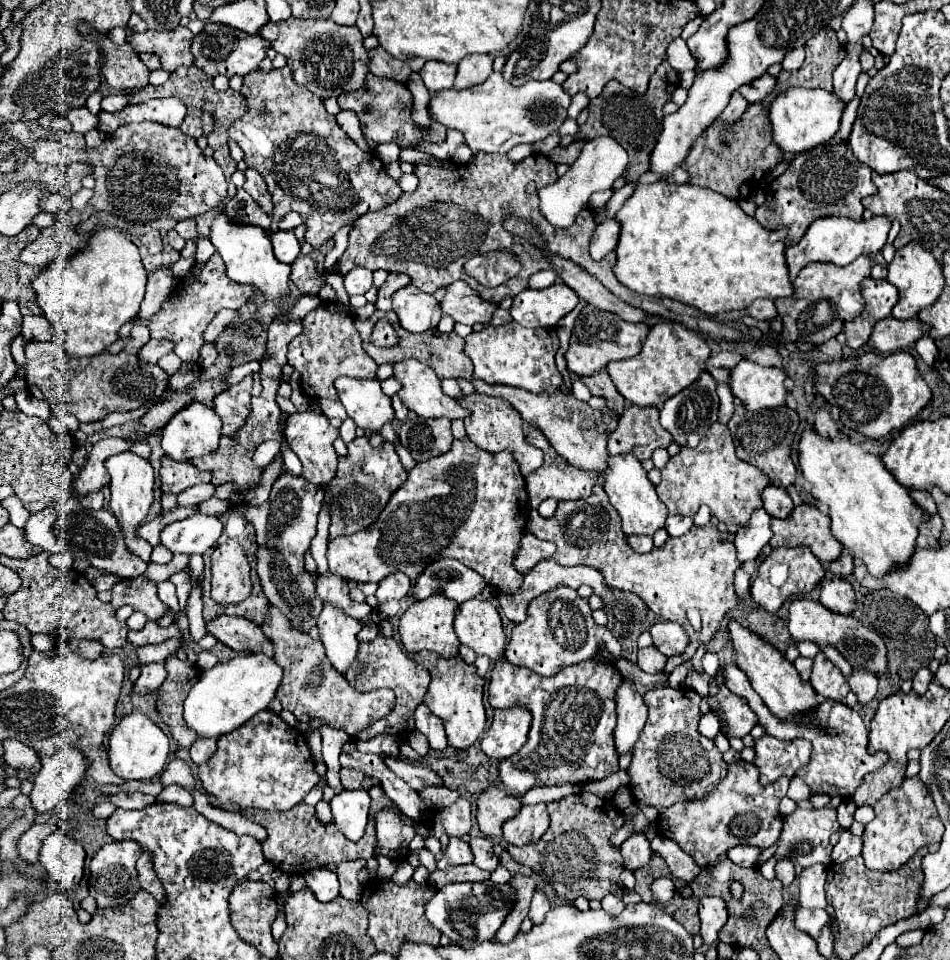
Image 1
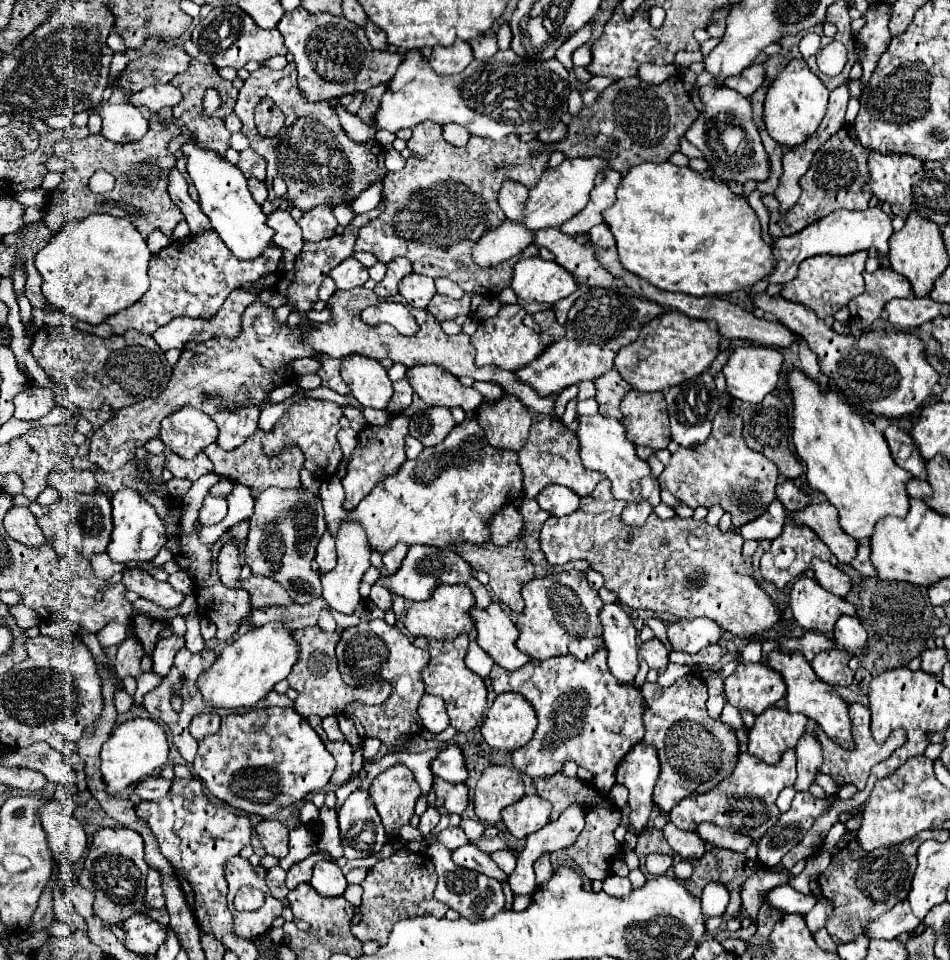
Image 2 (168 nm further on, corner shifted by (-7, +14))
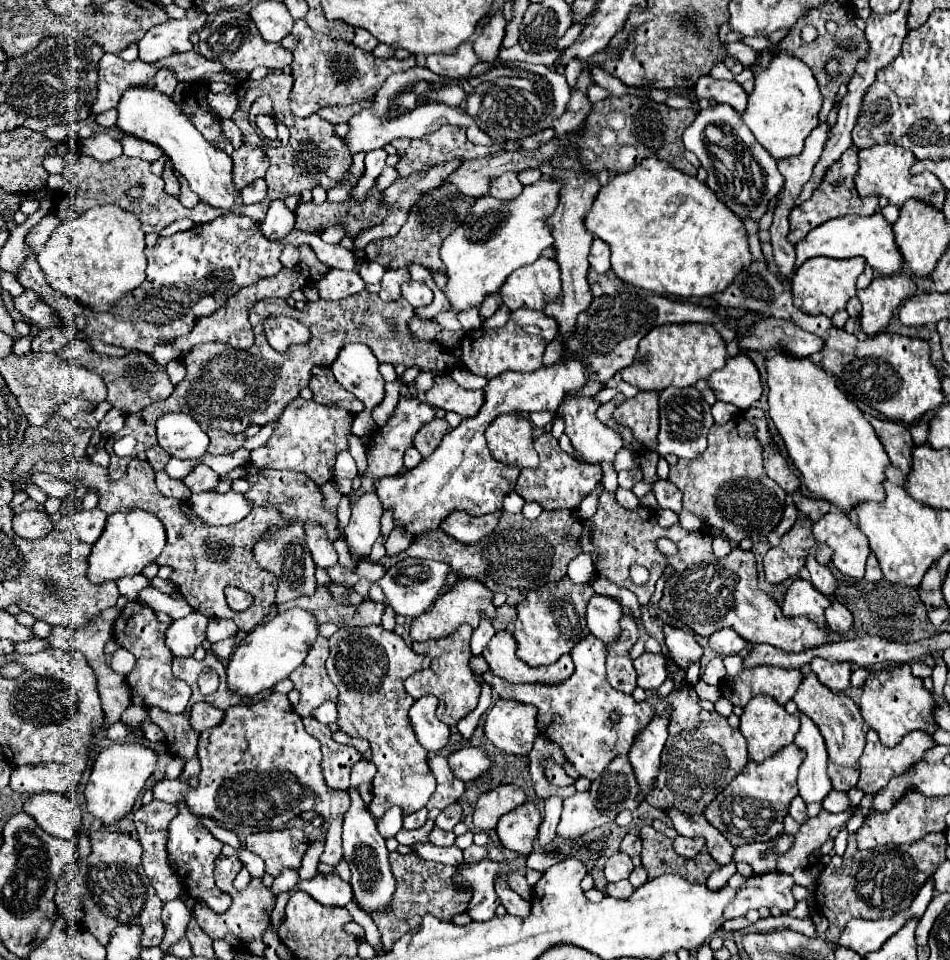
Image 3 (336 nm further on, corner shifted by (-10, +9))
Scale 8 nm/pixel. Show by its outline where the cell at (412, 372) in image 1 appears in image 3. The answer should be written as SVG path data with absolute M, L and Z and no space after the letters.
M439 374L433 388L425 392L425 400L435 408L469 418L481 410L485 396L483 390L465 390L449 374Z

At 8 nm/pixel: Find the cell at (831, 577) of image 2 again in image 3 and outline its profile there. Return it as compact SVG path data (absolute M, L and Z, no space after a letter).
M811 554L807 556L807 562L805 562L805 568L809 570L809 580L813 582L813 586L825 594L825 596L833 596L835 594L835 588L837 588L837 580L833 578L833 574L829 572L827 566L821 566Z

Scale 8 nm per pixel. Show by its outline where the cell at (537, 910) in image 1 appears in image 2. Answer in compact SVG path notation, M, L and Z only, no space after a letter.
M542 855L536 863L534 863L534 871L536 871L536 885L546 885L548 883L548 877L552 877L554 869L550 865L550 857L548 855Z

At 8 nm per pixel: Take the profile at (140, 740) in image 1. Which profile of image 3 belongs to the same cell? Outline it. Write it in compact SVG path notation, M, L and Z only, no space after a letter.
M135 742L111 744L109 748L105 748L97 756L93 770L91 770L91 776L89 776L89 782L83 790L87 812L93 818L97 818L103 826L111 826L117 820L125 818L131 812L139 792L143 790L145 780L153 774L155 762L157 762L155 752L143 744L135 744Z

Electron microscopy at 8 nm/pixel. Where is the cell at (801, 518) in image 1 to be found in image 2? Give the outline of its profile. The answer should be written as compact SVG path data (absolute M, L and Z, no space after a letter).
M828 501L810 503L802 511L788 513L788 517L796 525L808 525L830 547L830 551L836 555L840 563L850 563L854 559L858 541L842 531L838 523L838 511Z

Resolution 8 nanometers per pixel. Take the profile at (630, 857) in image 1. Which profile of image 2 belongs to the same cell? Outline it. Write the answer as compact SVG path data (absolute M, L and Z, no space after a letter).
M644 743L634 745L628 755L620 761L616 769L616 781L626 785L630 791L630 825L628 833L640 835L650 819L654 809L652 791L660 773L660 763L656 757L656 749Z

